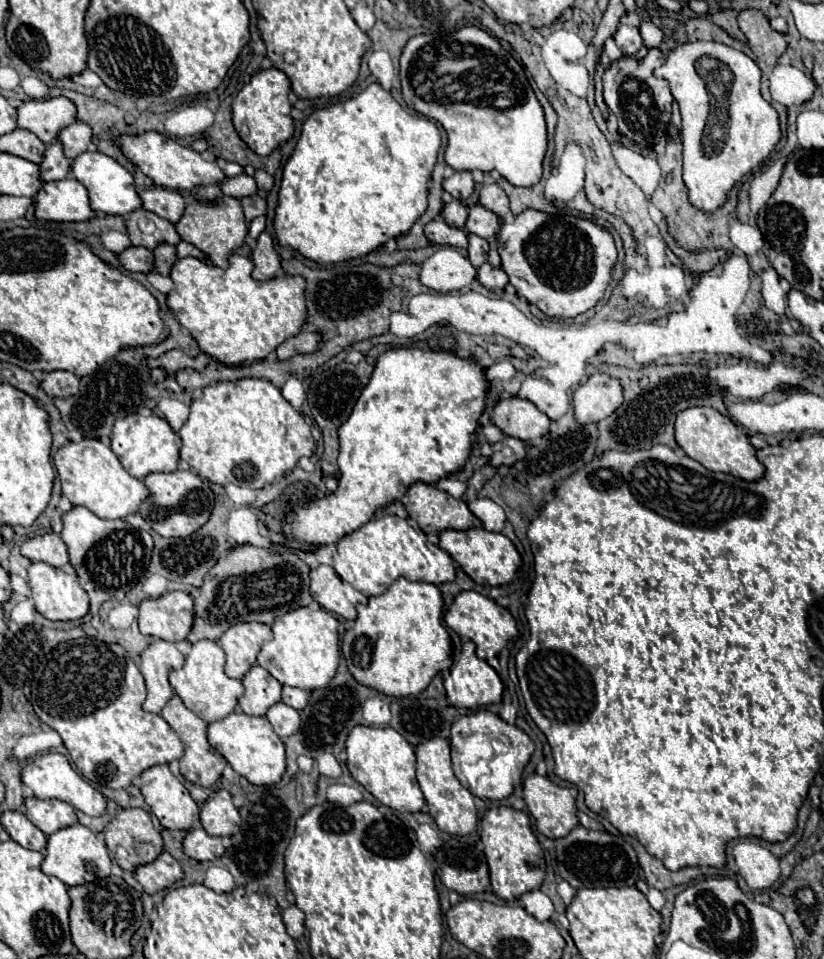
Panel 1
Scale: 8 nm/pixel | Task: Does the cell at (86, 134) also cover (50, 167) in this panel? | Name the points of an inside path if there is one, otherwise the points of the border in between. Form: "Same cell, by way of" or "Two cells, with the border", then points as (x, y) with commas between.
Two cells, with the border (57, 140), (62, 144), (64, 155), (71, 160)

